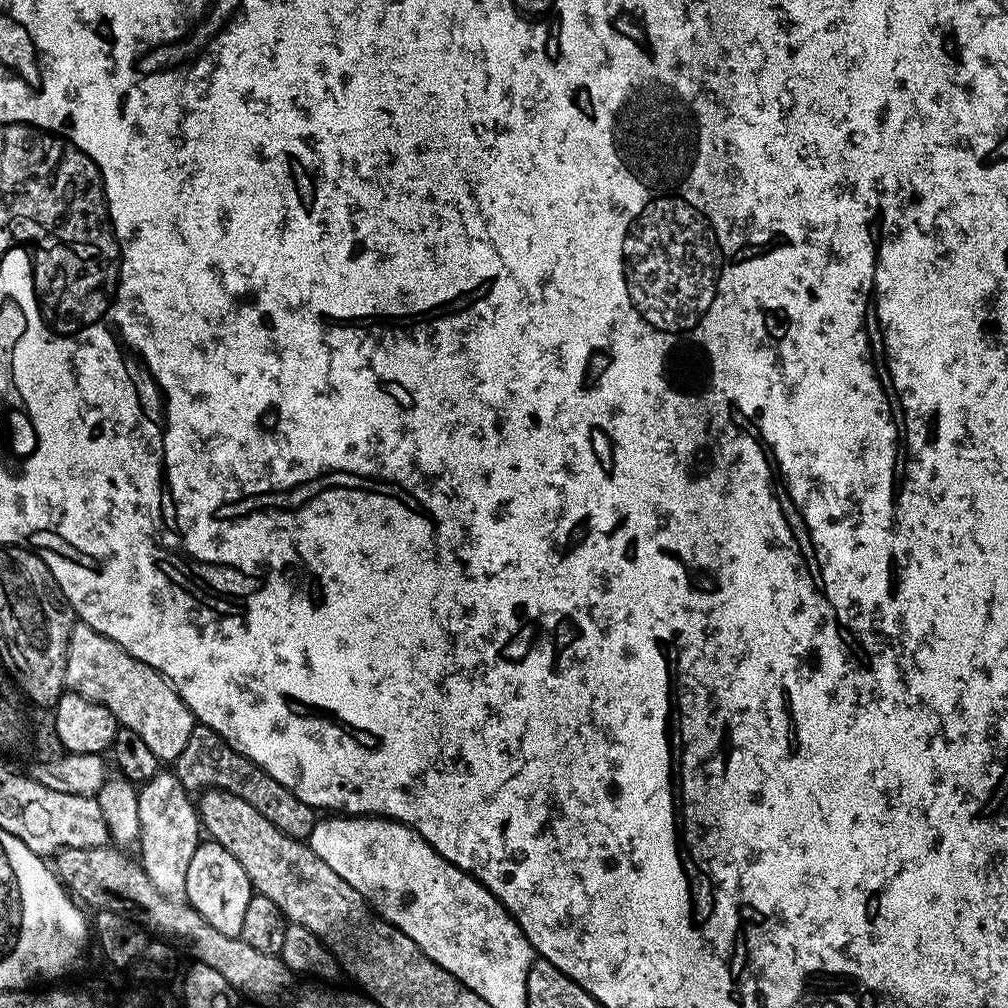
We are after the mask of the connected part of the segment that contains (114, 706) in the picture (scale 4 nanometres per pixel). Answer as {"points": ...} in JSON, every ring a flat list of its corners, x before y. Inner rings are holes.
{"points":[[76,622,73,623,70,630,64,683,67,691,77,692,82,694,82,698,90,698,94,702,106,706,106,710,110,710,110,714,114,714,117,725,134,730,134,734,139,734,146,741,146,746,150,746,150,750,154,750,154,754,162,762,175,762,178,754,182,754,186,742,190,742,190,734,194,727,192,711,186,706,186,702,182,702,179,694,172,689,169,680,161,672,156,672,150,666,146,666,146,662,142,662,131,656,126,650,122,650,122,646,118,646,118,642,98,634,98,630,94,630,89,624]]}

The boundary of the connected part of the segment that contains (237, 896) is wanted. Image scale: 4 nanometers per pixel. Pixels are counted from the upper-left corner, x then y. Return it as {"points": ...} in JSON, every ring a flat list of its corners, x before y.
{"points":[[211,838,198,845,186,869,186,902,194,911,202,914,202,918,206,918,214,930,227,936,239,936,246,905,253,895,254,889,250,878,246,878,246,870,242,870,238,858,234,858,230,850]]}

